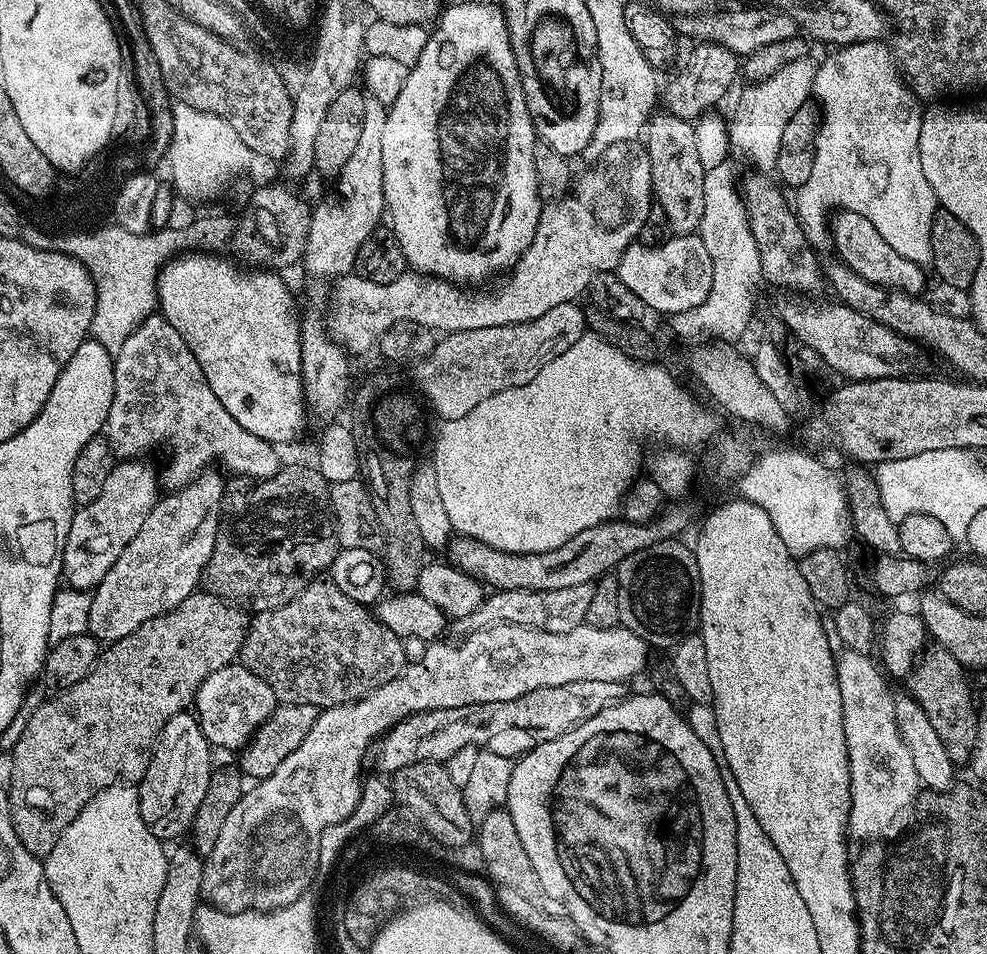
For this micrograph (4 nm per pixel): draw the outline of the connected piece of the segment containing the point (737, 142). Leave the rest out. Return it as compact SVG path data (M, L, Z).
M805 58L782 66L770 78L753 83L736 100L736 120L727 121L731 147L740 151L756 170L775 169L778 146L782 142L782 130L786 122L794 118L794 110L809 103L812 96L812 82L816 77L817 65Z

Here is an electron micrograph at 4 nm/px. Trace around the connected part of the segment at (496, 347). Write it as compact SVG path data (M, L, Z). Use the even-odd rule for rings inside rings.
M576 302L554 306L554 310L546 310L542 318L525 324L449 332L441 335L434 350L414 366L419 395L426 404L428 399L441 421L466 418L466 414L486 402L486 398L514 386L526 386L542 365L558 358L558 354L566 354L566 350L585 335L585 309Z

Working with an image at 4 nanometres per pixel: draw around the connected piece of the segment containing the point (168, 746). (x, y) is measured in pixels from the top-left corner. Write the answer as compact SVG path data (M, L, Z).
M185 710L174 714L174 718L166 722L156 740L156 747L152 749L150 766L138 785L142 822L146 822L150 834L157 836L161 842L169 842L168 840L182 835L183 832L185 835L191 829L192 820L198 814L198 806L202 806L202 798L206 798L206 790L210 786L210 778L214 771L212 755L214 755L213 749L202 734L200 723L191 711Z

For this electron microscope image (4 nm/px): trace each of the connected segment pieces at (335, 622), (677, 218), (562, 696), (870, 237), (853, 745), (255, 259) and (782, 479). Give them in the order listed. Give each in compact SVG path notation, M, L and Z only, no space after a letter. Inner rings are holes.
M317 578L286 606L258 612L251 617L238 660L274 690L277 701L309 704L323 710L353 704L400 675L410 660L404 653L404 646L405 641L398 634L388 629L365 605L354 602L354 598L346 598L331 578Z
M660 110L649 120L647 136L646 147L650 158L655 203L666 214L666 222L670 222L675 235L695 233L702 222L702 209L706 206L705 171L698 158L695 123L678 118L667 110Z
M566 682L566 686L546 686L542 690L534 690L530 694L522 694L522 698L510 698L510 702L482 702L470 706L450 706L429 712L419 712L398 722L374 745L376 764L387 774L396 773L404 766L420 762L446 762L458 750L475 748L494 754L502 754L509 758L519 758L539 746L574 730L582 722L594 718L594 714L608 711L611 704L617 704L626 695L625 685L621 682Z
M837 211L831 217L830 232L831 228L836 252L840 255L837 257L847 268L854 270L854 274L861 276L866 282L874 282L880 288L893 288L911 296L920 296L925 291L925 269L919 264L902 258L892 246L886 246L886 238L882 238L882 234L878 234L878 230L870 226L869 220L862 218L862 214Z
M847 650L841 653L836 662L836 673L838 690L842 690L842 730L846 734L846 754L850 766L848 835L853 841L872 842L883 837L880 835L895 822L899 812L907 813L911 809L922 785L910 749L906 747L906 742L902 742L902 734L898 734L898 721L894 719L896 696L888 685L889 677L871 655Z
M284 184L260 188L253 194L252 200L252 209L245 214L244 220L242 216L239 221L234 248L249 260L249 265L264 270L285 270L291 264L299 265L304 258L308 227L312 221L310 204Z
M765 451L756 463L746 470L746 474L738 481L739 495L745 500L754 502L770 514L770 522L774 522L774 530L778 530L778 538L786 542L793 556L799 558L810 554L810 550L819 548L841 547L840 543L850 536L850 496L844 493L844 484L836 477L832 468L827 468L820 460L811 460L800 452Z

